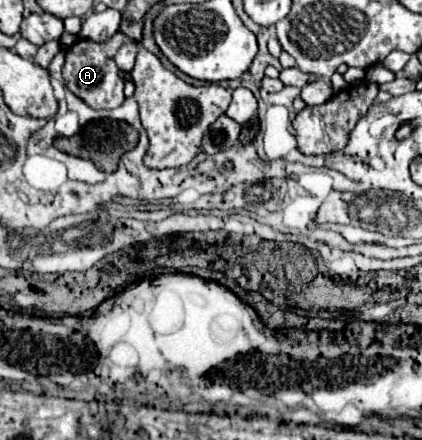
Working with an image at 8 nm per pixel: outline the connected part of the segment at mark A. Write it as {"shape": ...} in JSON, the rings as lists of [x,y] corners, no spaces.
{"shape":[[[119,31],[109,41],[91,43],[89,39],[77,39],[67,49],[65,65],[63,65],[65,87],[93,109],[113,109],[125,101],[125,95],[123,95],[125,81],[119,73],[119,67],[113,61],[117,49],[123,45],[123,39],[125,39],[125,35]]]}

